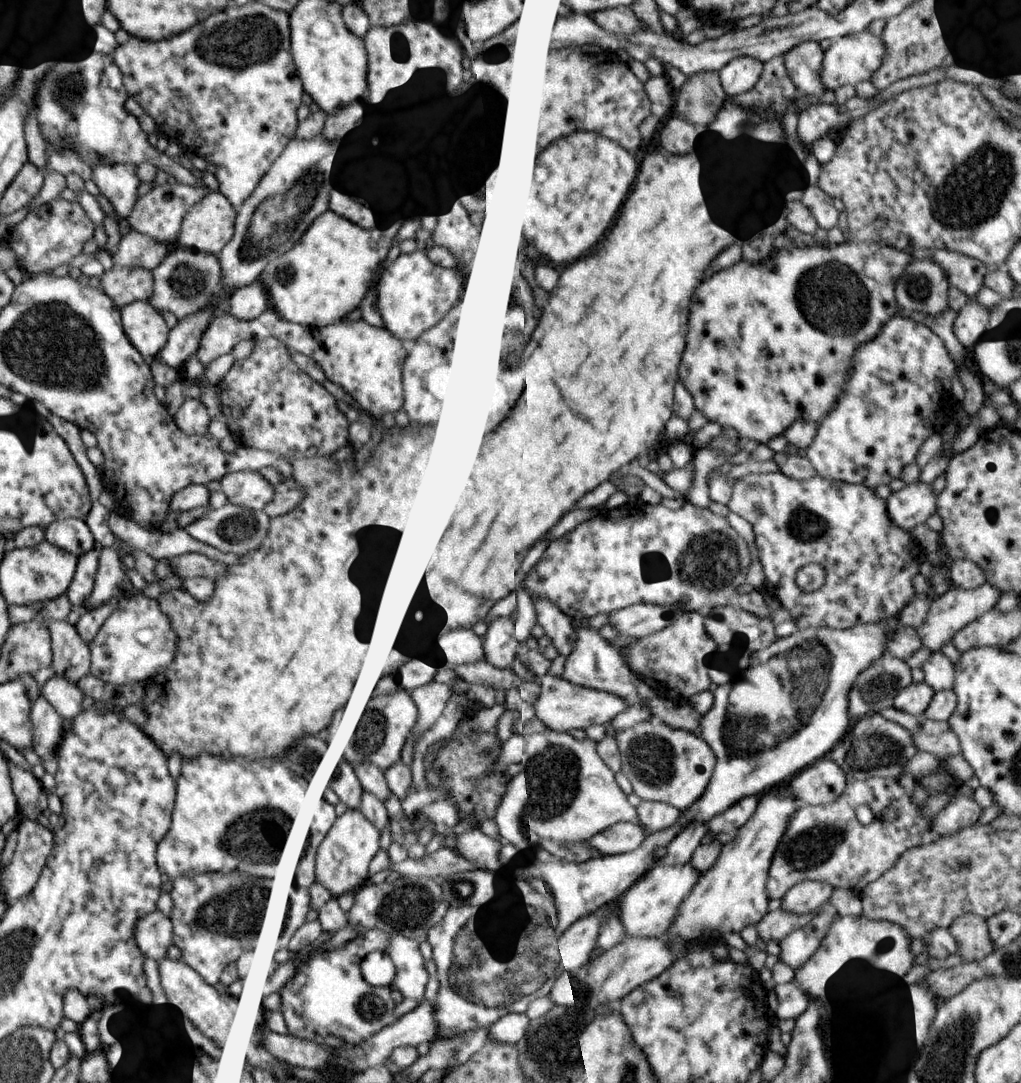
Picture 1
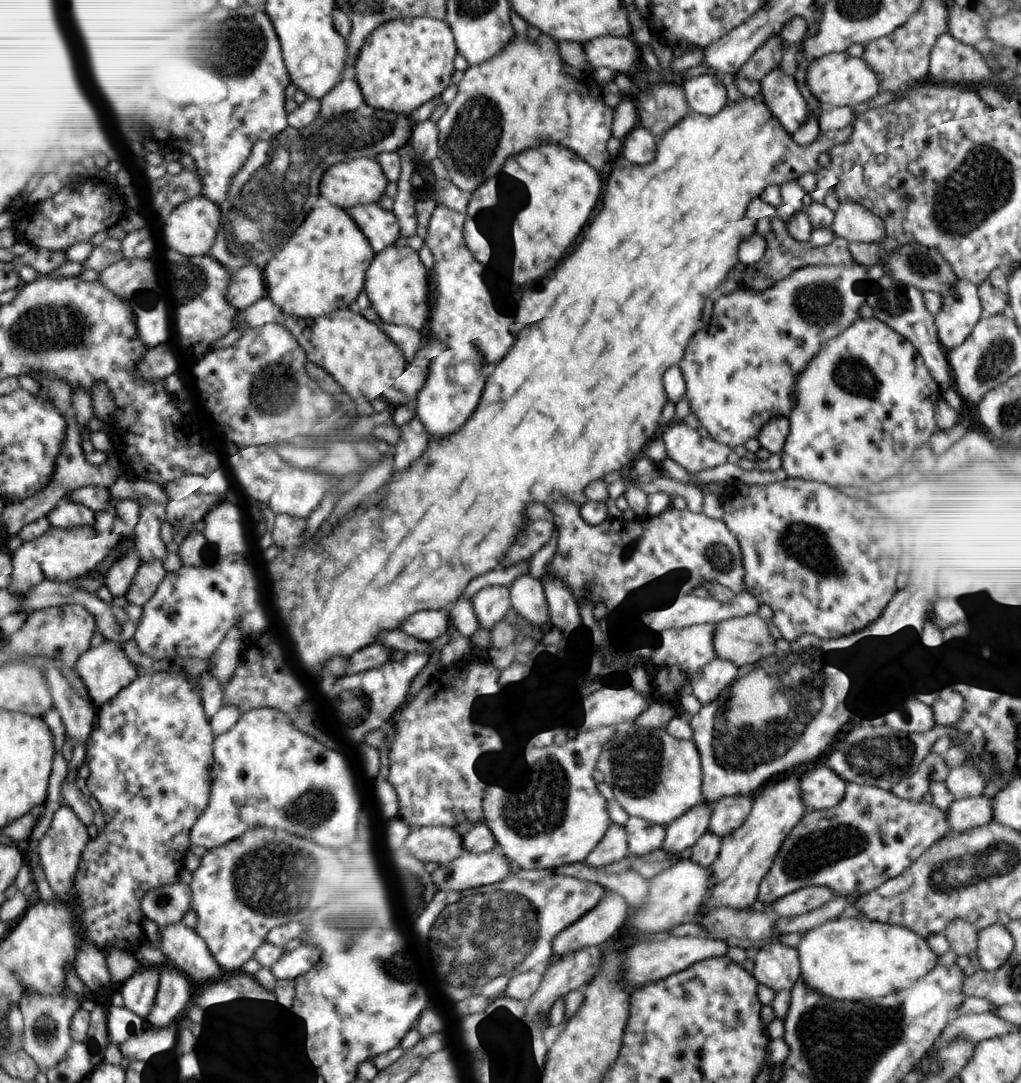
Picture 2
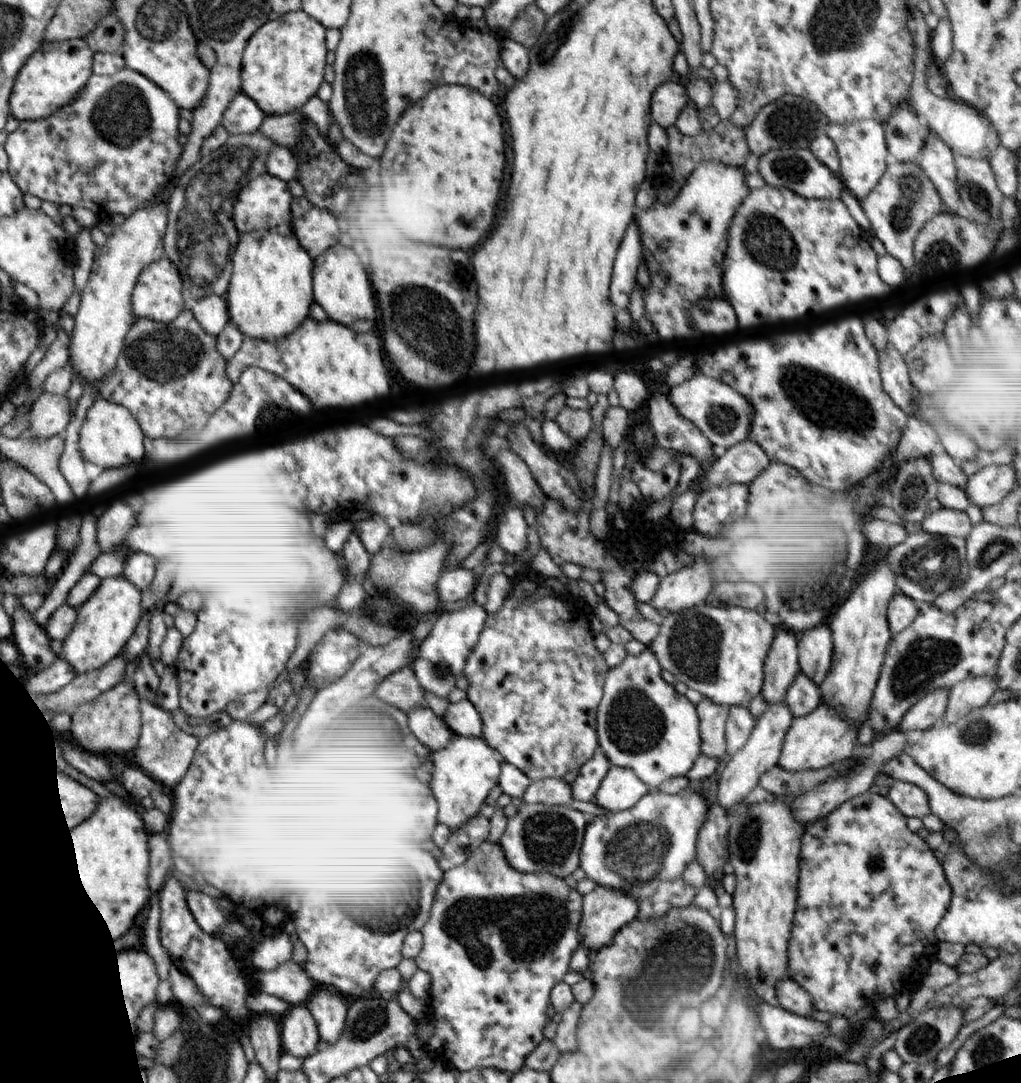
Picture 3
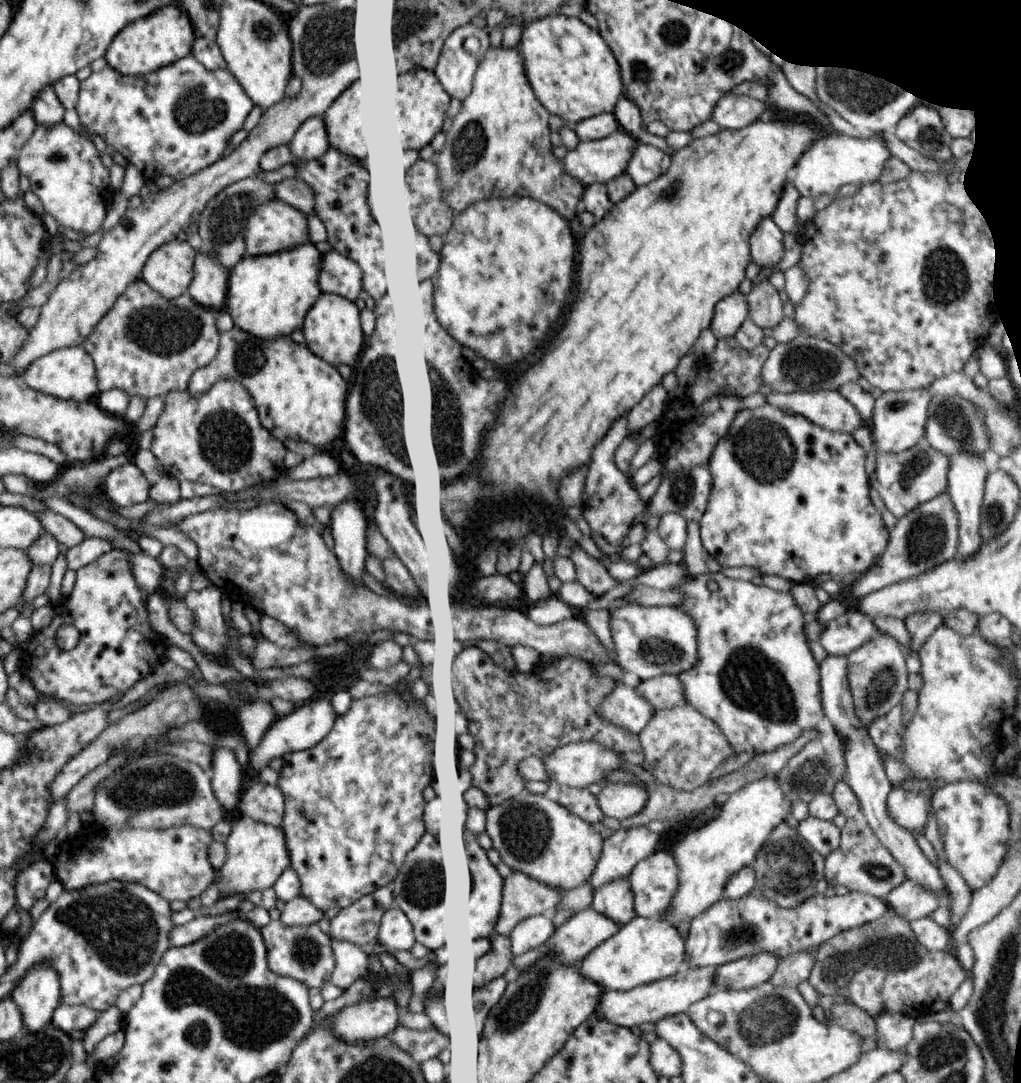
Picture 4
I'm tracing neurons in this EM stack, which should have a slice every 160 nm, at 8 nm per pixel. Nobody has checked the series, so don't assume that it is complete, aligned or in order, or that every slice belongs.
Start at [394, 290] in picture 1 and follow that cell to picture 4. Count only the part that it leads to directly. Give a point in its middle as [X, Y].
[333, 331]

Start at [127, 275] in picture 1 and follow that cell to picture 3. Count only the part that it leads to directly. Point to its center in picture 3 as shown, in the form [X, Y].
[50, 416]

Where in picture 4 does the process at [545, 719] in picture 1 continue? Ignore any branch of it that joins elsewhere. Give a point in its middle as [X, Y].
[577, 766]

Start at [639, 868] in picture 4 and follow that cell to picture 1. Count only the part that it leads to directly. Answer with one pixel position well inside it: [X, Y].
[734, 818]

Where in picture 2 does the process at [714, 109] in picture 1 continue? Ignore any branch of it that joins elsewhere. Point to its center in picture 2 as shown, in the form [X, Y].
[660, 107]

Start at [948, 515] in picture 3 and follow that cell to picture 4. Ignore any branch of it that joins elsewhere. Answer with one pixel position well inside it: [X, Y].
[823, 834]

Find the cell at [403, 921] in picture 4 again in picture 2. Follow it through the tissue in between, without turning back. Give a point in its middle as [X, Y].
[471, 870]

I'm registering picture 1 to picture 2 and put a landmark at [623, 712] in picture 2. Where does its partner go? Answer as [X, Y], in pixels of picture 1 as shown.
[627, 701]

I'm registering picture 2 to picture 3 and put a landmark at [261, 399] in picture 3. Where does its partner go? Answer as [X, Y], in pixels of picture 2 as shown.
[266, 352]

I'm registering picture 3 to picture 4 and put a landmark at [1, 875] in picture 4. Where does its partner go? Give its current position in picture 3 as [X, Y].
[242, 885]

